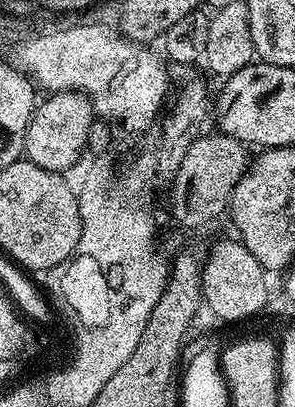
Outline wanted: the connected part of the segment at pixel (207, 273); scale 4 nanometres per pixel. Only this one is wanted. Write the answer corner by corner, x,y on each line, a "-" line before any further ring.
239,240
217,242
204,259
201,272
201,297
207,310
225,322
237,322
240,318
249,318
265,306
269,298
269,286
265,283
267,271
247,252

